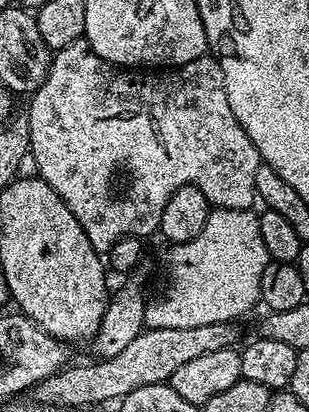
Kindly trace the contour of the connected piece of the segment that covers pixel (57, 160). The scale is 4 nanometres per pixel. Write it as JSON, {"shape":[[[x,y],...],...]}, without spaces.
{"shape":[[[85,39],[71,42],[71,46],[63,46],[53,57],[49,66],[49,73],[39,86],[37,92],[32,93],[27,109],[29,117],[29,151],[37,163],[36,175],[63,198],[67,210],[75,214],[75,222],[83,226],[83,234],[87,234],[87,242],[96,252],[108,254],[111,246],[119,242],[119,238],[128,236],[139,236],[148,238],[152,232],[156,233],[161,226],[163,210],[167,210],[167,202],[171,202],[171,194],[179,190],[181,186],[195,186],[203,190],[203,194],[209,199],[210,205],[216,208],[230,208],[231,210],[252,209],[257,200],[255,190],[255,174],[261,169],[261,156],[255,150],[251,138],[239,126],[235,114],[231,114],[231,102],[227,102],[227,86],[225,85],[225,75],[219,66],[219,62],[212,55],[206,54],[195,58],[195,62],[180,64],[177,68],[168,70],[130,70],[107,62],[91,50],[91,46]]]}

